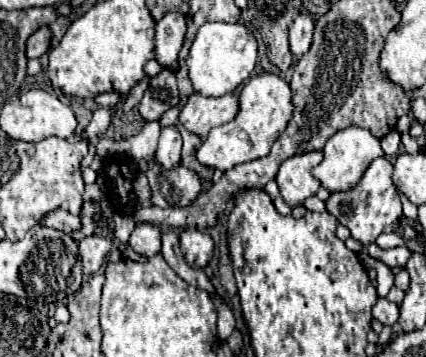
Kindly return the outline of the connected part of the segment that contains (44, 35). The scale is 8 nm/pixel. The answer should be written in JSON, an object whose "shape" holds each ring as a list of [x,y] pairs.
{"shape":[[[44,26],[40,30],[36,30],[30,38],[28,38],[28,44],[26,44],[26,56],[28,58],[40,58],[48,48],[50,48],[50,38],[52,38],[52,32]]]}

